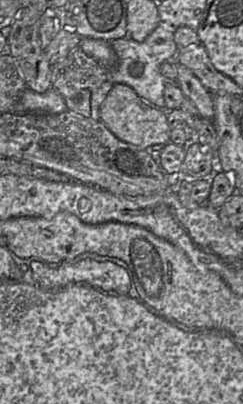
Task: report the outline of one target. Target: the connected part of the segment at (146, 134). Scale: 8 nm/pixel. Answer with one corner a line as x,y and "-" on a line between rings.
114,84
100,107
100,121
120,140
141,149
170,142
171,128
167,121
167,110
145,102
128,85

